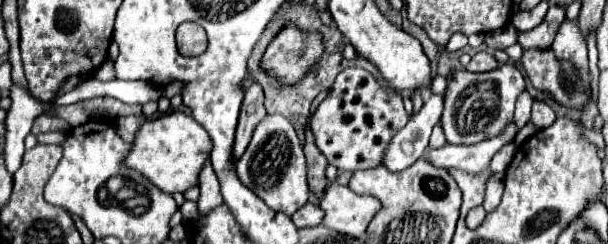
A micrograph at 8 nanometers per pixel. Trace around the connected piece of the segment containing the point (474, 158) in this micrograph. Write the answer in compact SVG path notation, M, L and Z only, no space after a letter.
M511 121L499 135L475 145L445 145L441 149L429 149L429 159L435 167L457 167L471 175L477 175L489 167L489 161L505 145L513 143L519 133L515 121Z

